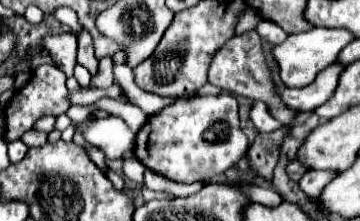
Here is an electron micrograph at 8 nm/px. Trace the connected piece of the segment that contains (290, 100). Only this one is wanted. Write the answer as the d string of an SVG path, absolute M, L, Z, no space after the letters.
M334 63L326 67L322 73L318 73L318 77L310 85L300 89L284 89L280 93L282 103L294 111L314 111L334 93L334 87L338 85L338 75L342 69L344 67L340 63Z

